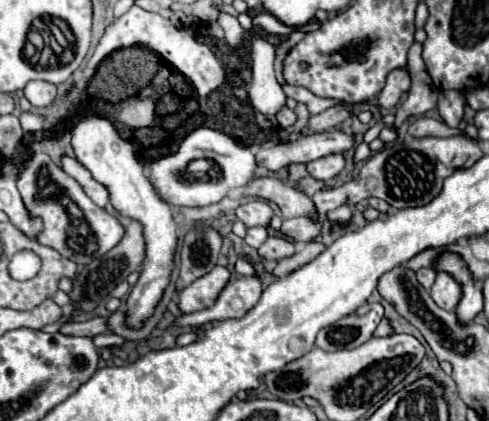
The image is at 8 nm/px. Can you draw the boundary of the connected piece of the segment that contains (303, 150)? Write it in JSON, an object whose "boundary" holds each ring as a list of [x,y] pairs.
{"boundary":[[[332,129],[318,135],[300,137],[298,141],[260,147],[260,151],[256,153],[256,163],[258,167],[264,167],[268,171],[280,171],[294,163],[310,163],[330,153],[342,153],[350,149],[352,143],[354,139],[350,133],[344,133],[342,129]]]}

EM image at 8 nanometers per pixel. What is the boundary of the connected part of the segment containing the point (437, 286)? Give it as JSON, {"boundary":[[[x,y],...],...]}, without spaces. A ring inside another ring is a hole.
{"boundary":[[[448,273],[436,275],[436,283],[430,289],[430,297],[434,299],[434,303],[438,307],[442,307],[444,311],[454,311],[460,301],[460,295],[462,295],[462,289],[454,281],[452,275],[448,275]]]}

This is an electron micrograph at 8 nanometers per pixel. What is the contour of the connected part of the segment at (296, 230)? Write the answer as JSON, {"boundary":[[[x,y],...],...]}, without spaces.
{"boundary":[[[298,217],[298,219],[284,219],[280,233],[286,237],[296,239],[298,243],[308,243],[312,241],[318,233],[320,233],[320,223],[316,221],[308,221],[306,217]]]}

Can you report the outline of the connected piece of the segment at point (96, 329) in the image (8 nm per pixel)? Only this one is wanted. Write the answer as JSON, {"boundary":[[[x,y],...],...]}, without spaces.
{"boundary":[[[94,317],[88,321],[74,321],[60,327],[60,333],[66,335],[80,335],[80,337],[96,337],[100,333],[108,333],[108,319],[106,317]]]}

